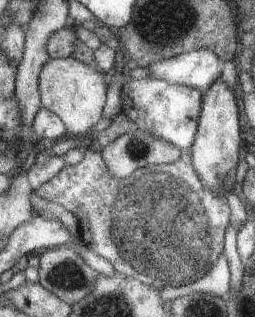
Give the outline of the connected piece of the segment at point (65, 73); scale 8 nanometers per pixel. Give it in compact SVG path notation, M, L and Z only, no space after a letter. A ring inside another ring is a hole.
M62 57L50 59L40 72L39 93L42 108L54 111L58 118L65 122L66 128L70 131L70 137L85 136L76 134L88 130L92 124L96 124L102 118L102 106L106 100L106 92L109 92L108 80L112 78L112 72L106 74L92 66L88 66L74 57Z

